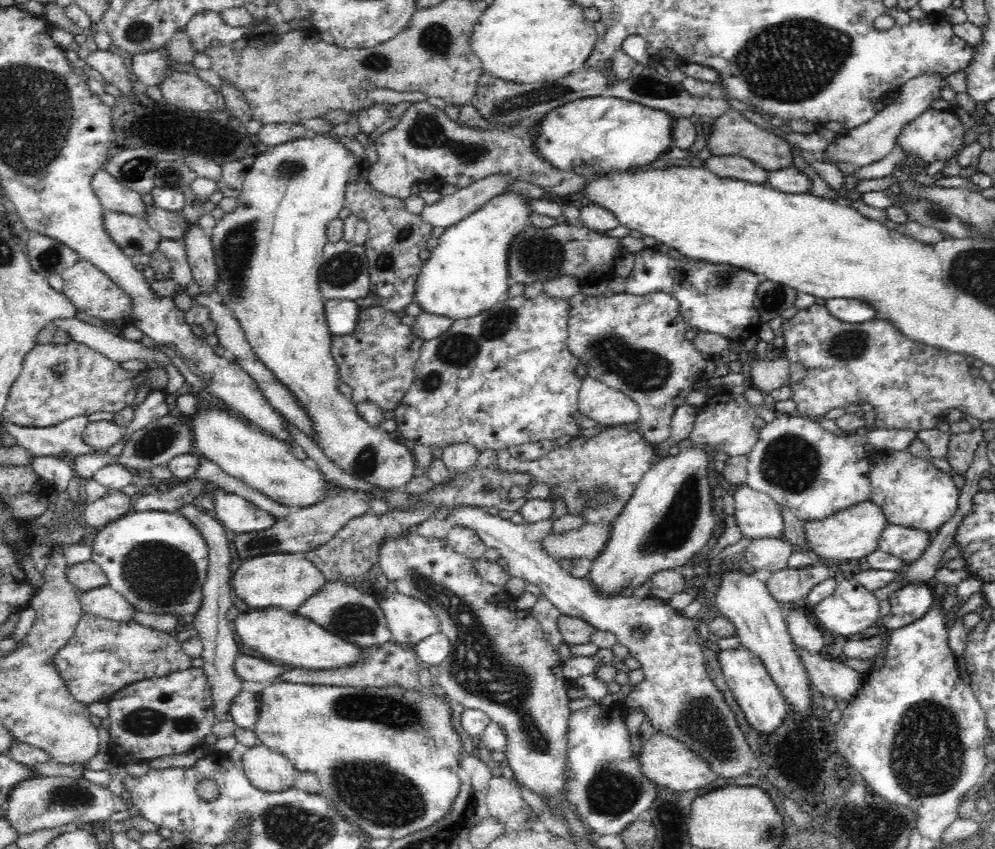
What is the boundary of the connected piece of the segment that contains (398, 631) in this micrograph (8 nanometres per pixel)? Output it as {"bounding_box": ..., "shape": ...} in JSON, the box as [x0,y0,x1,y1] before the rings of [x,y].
{"bounding_box":[377,592,441,646],"shape":[[[398,592],[377,597],[391,632],[391,640],[413,646],[440,630],[441,621],[429,604]]]}

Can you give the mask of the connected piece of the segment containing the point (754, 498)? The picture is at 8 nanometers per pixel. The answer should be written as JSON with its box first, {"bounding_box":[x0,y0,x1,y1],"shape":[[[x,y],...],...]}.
{"bounding_box":[734,485,785,538],"shape":[[[740,485],[734,494],[736,524],[746,538],[785,538],[783,507],[768,494]]]}

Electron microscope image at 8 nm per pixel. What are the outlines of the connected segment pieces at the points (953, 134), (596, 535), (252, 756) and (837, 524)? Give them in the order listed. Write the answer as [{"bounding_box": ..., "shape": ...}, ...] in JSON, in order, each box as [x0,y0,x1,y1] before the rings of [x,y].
[{"bounding_box":[895,105,967,164],"shape":[[[938,105],[934,108],[926,110],[924,114],[920,114],[916,120],[901,130],[897,136],[895,144],[900,146],[907,156],[914,156],[924,160],[926,164],[934,162],[934,160],[945,160],[956,156],[956,150],[962,146],[964,142],[964,132],[967,128],[960,121],[960,118],[950,110]]]},{"bounding_box":[540,523,611,561],"shape":[[[585,523],[565,534],[548,534],[540,543],[546,555],[558,561],[562,559],[589,558],[599,554],[611,534],[608,524]]]},{"bounding_box":[242,744,297,792],"shape":[[[259,744],[250,747],[242,757],[245,775],[260,790],[274,792],[294,787],[297,770],[284,755]]]},{"bounding_box":[805,501,889,561],"shape":[[[869,501],[851,506],[841,513],[834,514],[822,522],[806,522],[805,550],[815,552],[821,558],[834,558],[840,561],[858,560],[877,550],[877,542],[889,525],[885,511],[881,506]]]}]

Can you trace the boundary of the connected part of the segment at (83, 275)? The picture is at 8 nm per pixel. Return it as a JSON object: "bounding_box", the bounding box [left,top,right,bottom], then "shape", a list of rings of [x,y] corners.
{"bounding_box":[61,261,131,323],"shape":[[[79,261],[71,268],[61,272],[63,278],[62,294],[69,298],[77,310],[101,318],[102,320],[111,320],[117,323],[124,322],[131,318],[131,300],[126,291],[118,286],[107,274],[98,270],[94,264],[87,261]]]}

